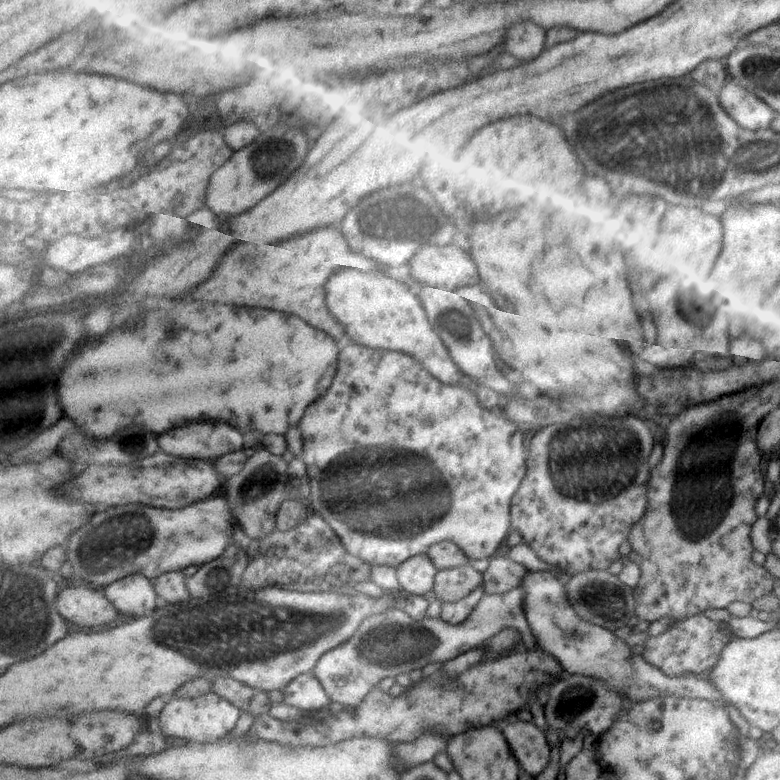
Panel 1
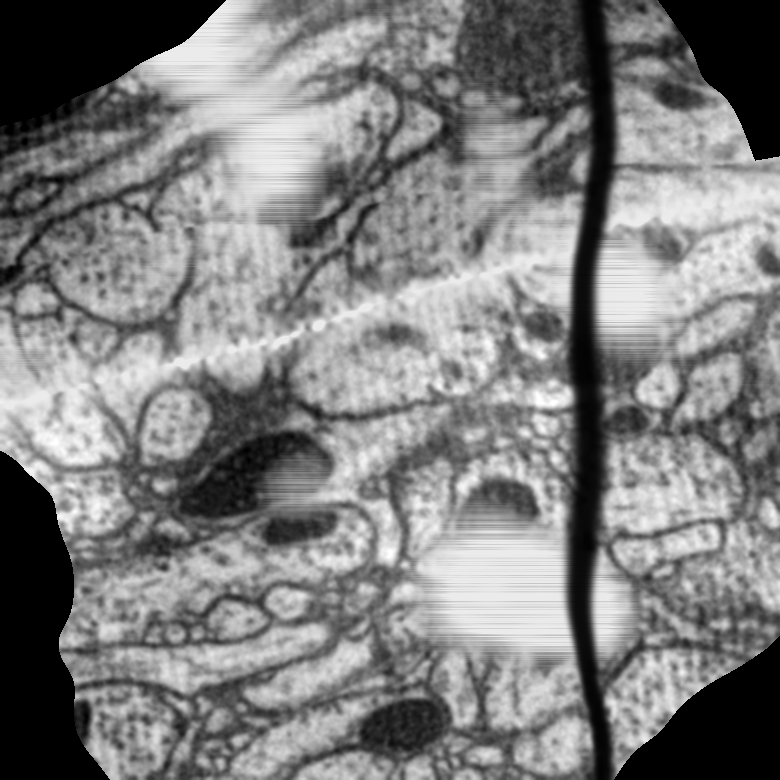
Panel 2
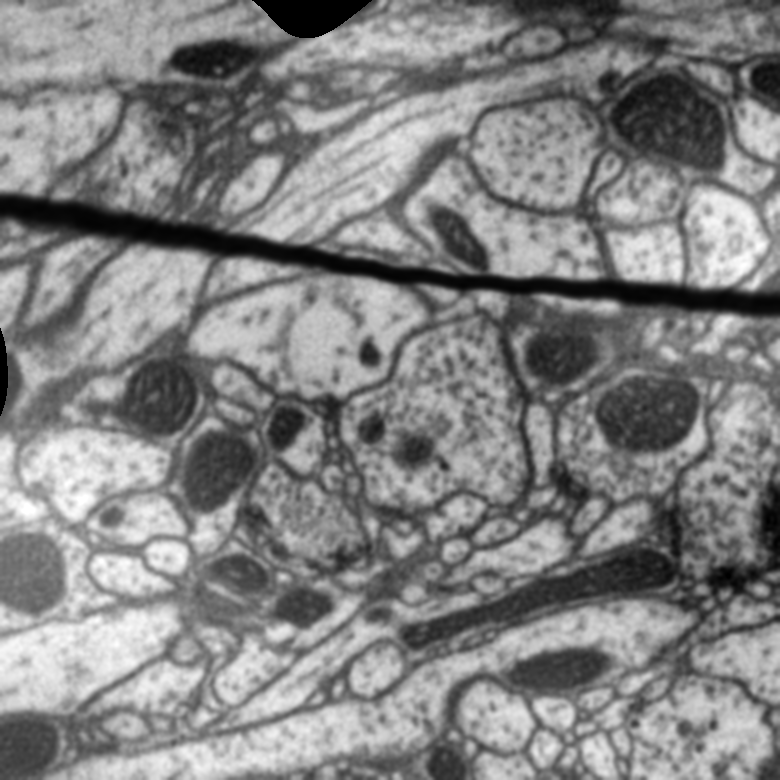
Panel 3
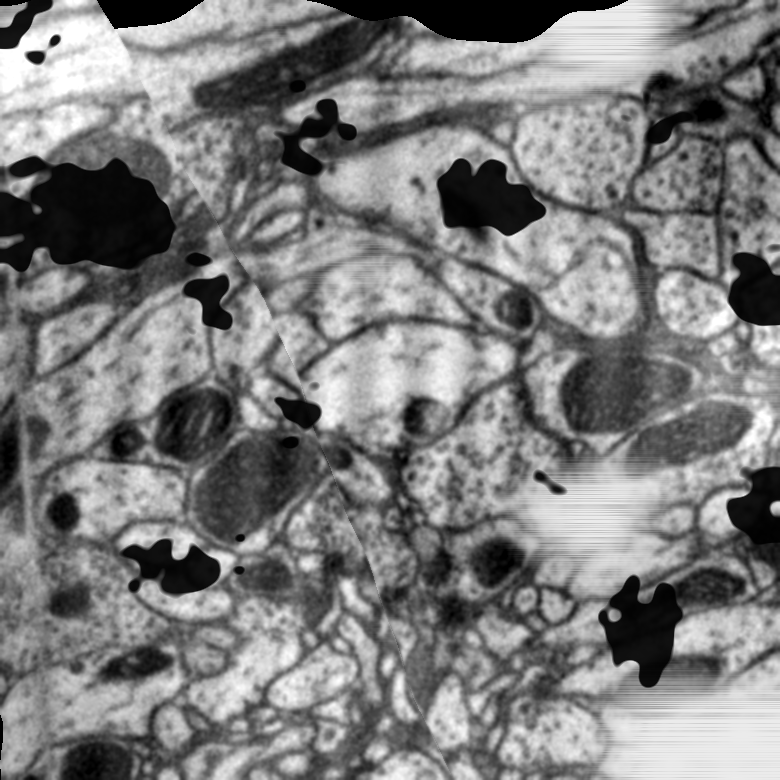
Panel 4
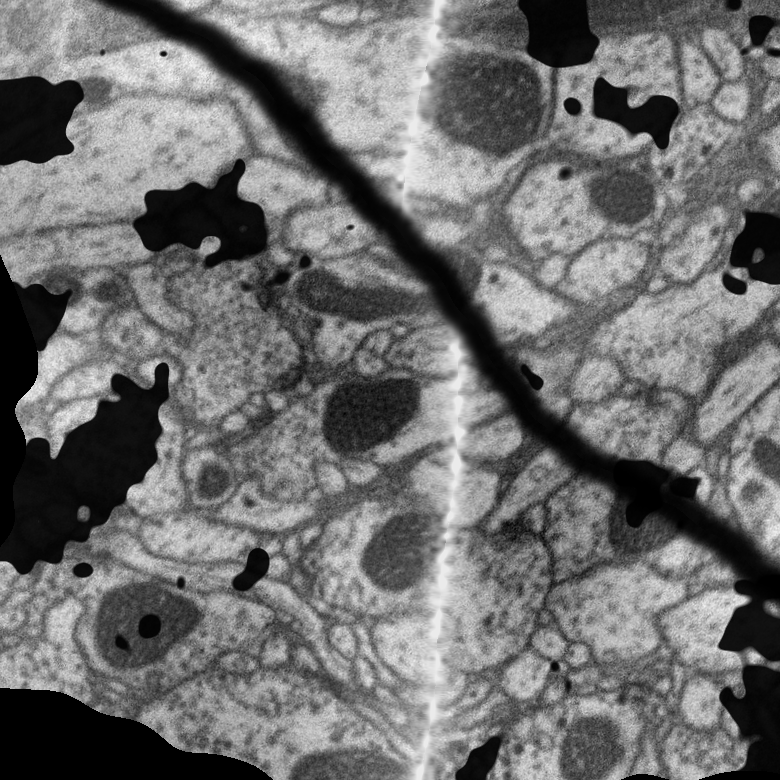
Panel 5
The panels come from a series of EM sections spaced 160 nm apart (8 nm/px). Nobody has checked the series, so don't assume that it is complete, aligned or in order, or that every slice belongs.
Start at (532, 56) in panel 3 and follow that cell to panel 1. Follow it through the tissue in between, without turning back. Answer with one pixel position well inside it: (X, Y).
(527, 40)

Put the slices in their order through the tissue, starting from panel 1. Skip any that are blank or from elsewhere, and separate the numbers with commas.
1, 3, 4, 2, 5

